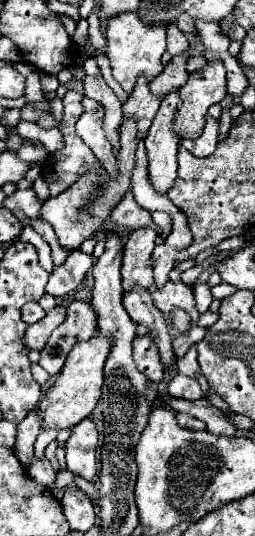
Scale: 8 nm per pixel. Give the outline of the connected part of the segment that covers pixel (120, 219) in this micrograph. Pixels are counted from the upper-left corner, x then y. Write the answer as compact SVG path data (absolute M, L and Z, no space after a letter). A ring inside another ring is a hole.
M131 189L125 193L125 197L119 201L119 205L113 209L111 221L113 221L115 225L123 225L123 227L131 227L131 229L151 227L151 229L155 229L159 235L163 233L163 229L153 223L151 213L145 211L143 207L139 207L139 205L135 203Z

